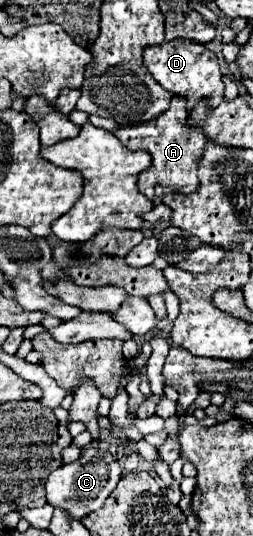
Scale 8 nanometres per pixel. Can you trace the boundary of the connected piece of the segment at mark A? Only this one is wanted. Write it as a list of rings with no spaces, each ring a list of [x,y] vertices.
[[[175,96],[171,100],[171,106],[167,112],[163,112],[159,118],[151,120],[149,124],[143,124],[141,128],[113,128],[113,120],[109,118],[101,118],[101,116],[89,116],[89,120],[95,126],[101,126],[103,130],[109,130],[113,134],[117,134],[121,138],[121,142],[129,148],[129,150],[145,150],[151,154],[153,164],[151,168],[147,168],[145,172],[139,174],[137,180],[137,188],[143,196],[147,196],[149,200],[155,200],[155,186],[163,186],[165,192],[181,192],[185,196],[197,192],[199,188],[199,178],[197,178],[197,166],[199,160],[203,158],[203,150],[205,150],[205,136],[201,136],[201,130],[193,128],[187,124],[189,112],[185,108],[185,100],[181,100],[179,96]]]

